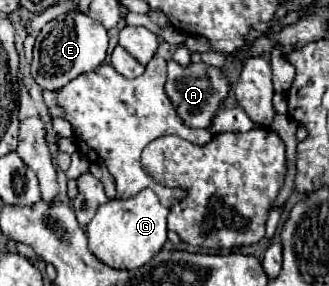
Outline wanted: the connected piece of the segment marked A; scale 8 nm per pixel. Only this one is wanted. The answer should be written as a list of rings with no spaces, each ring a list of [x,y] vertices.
[[[168,62],[168,82],[166,82],[166,96],[170,98],[174,112],[180,120],[190,128],[210,128],[210,118],[218,114],[218,106],[226,100],[230,90],[230,82],[226,80],[224,72],[216,66],[204,62],[190,62],[188,66],[180,66],[178,62]]]

